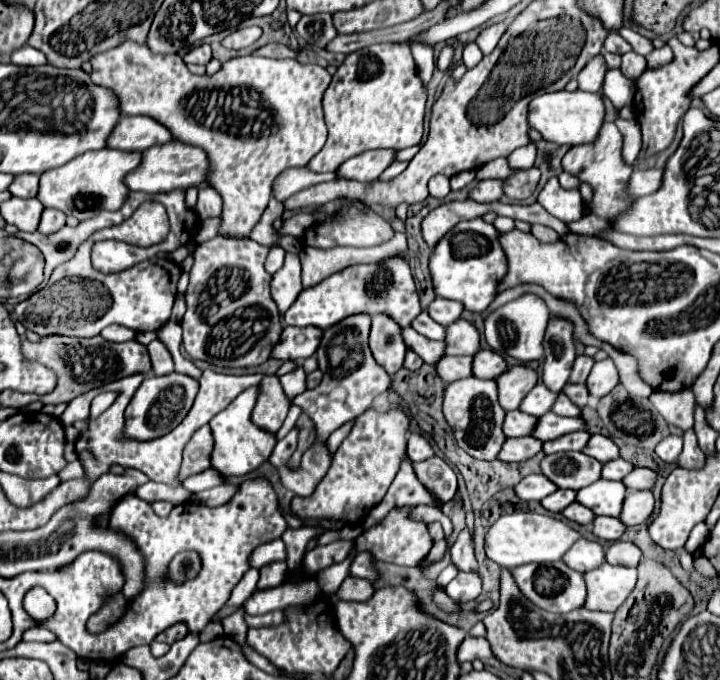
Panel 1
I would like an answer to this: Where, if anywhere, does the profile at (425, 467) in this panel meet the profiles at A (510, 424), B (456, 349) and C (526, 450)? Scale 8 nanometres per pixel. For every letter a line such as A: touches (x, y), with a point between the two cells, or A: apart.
A: apart
B: apart
C: apart

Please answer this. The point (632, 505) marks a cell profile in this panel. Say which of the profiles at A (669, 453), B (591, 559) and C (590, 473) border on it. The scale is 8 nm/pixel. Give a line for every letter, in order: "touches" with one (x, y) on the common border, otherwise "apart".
A: apart
B: apart
C: apart

